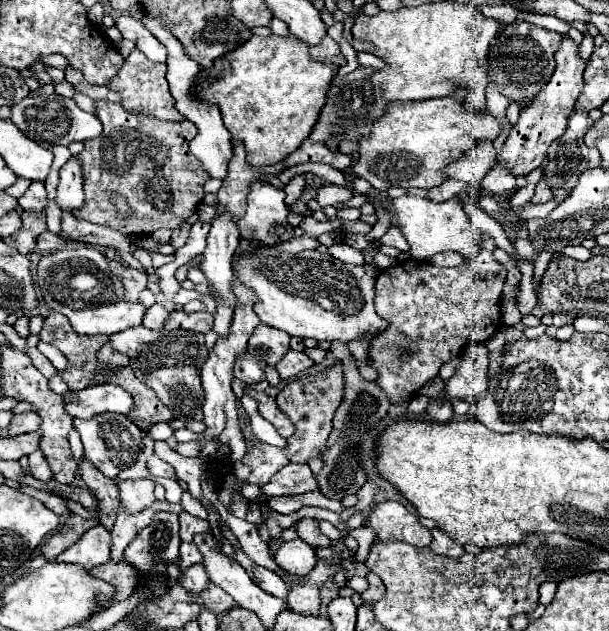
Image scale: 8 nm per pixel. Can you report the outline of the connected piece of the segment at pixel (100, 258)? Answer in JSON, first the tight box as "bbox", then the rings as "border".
{"bbox":[33,248,147,334],"border":[[[93,248],[57,250],[41,256],[33,282],[41,300],[45,300],[51,310],[65,314],[77,334],[117,334],[121,330],[139,326],[147,310],[143,304],[125,300],[125,288],[109,270],[109,260],[103,256],[103,252]]]}

